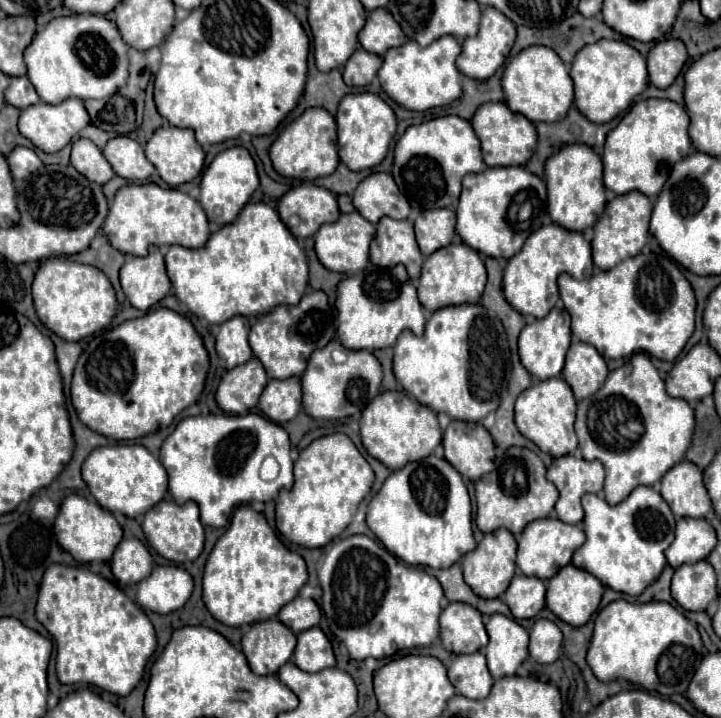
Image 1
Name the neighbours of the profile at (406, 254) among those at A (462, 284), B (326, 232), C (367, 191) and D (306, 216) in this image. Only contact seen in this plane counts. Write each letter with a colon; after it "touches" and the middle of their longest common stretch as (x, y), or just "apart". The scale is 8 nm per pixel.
A: touches (420, 268)
B: touches (370, 244)
C: touches (392, 218)
D: apart

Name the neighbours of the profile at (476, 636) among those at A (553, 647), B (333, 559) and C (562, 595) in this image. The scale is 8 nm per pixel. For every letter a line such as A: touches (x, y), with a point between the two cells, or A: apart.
A: apart
B: touches (439, 622)
C: apart

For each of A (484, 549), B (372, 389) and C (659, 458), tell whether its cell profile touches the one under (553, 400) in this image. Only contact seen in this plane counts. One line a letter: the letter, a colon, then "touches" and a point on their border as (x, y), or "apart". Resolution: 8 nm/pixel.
A: apart
B: apart
C: touches (574, 427)

